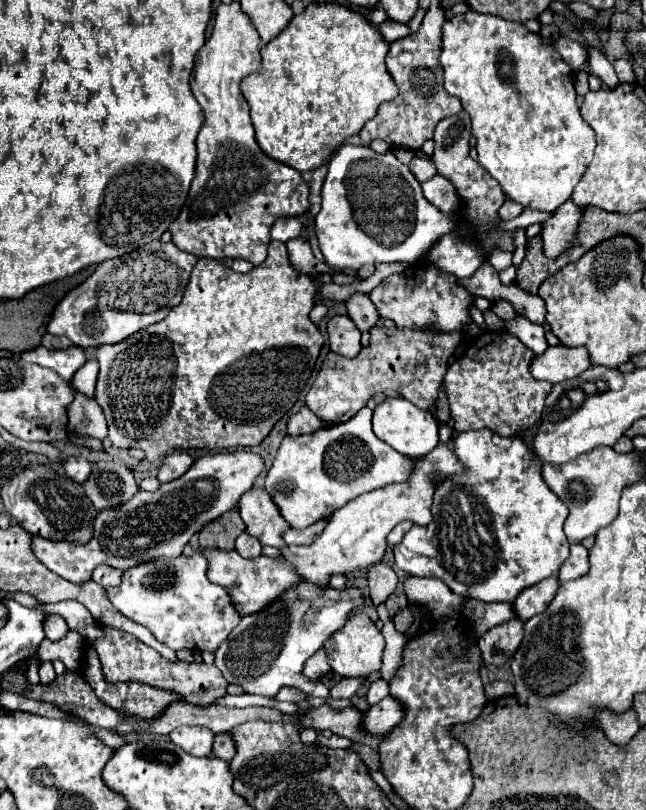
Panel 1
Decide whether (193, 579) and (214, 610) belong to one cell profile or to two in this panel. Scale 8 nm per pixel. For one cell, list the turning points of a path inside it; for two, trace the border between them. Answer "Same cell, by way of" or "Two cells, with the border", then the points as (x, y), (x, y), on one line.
Same cell, by way of (192, 600)

